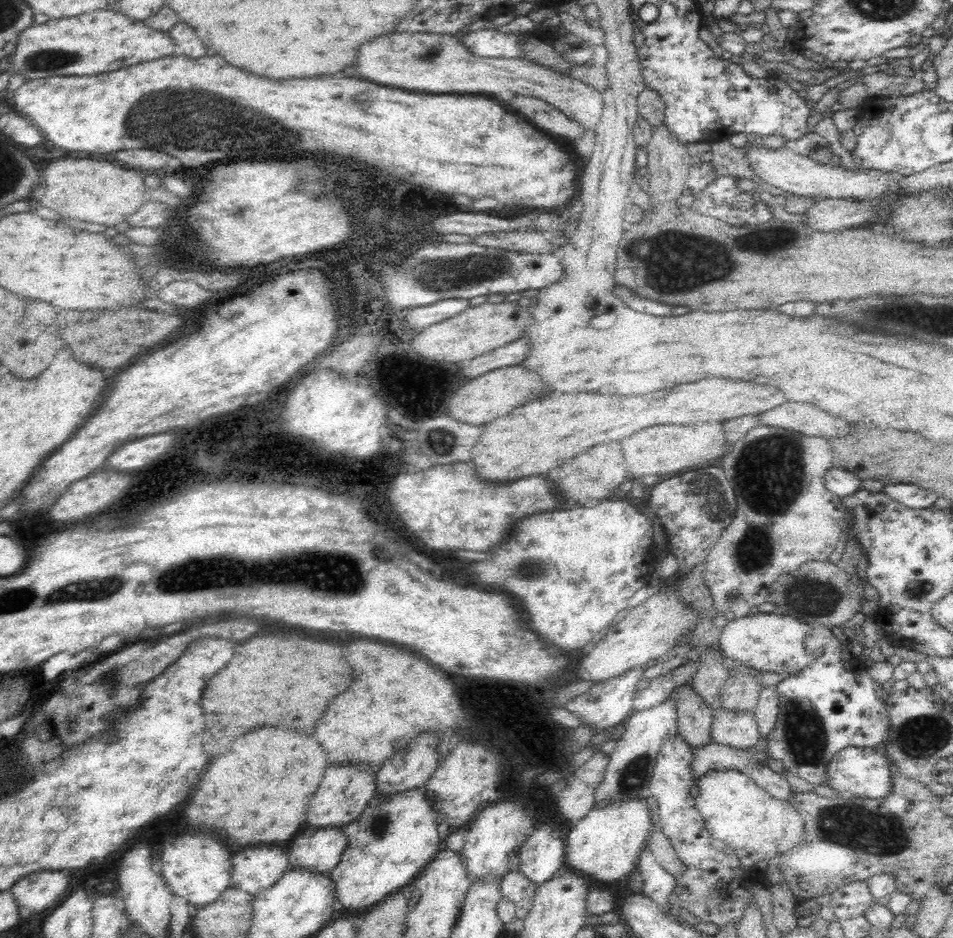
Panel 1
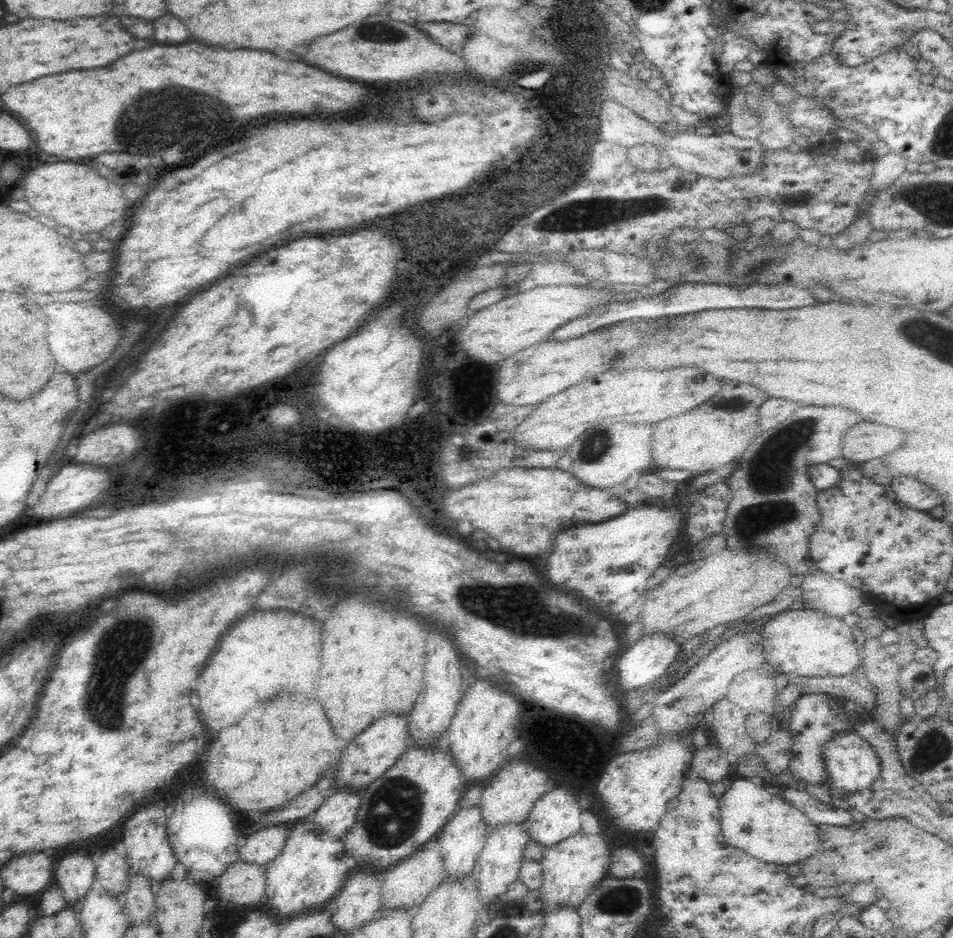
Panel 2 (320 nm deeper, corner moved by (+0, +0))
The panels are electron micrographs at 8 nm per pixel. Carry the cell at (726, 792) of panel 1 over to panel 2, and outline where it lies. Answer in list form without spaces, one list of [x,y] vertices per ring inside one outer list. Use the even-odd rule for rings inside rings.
[[[732,776],[721,788],[720,828],[726,842],[762,862],[792,866],[820,847],[818,827],[798,808],[780,797],[779,788],[747,777]]]

